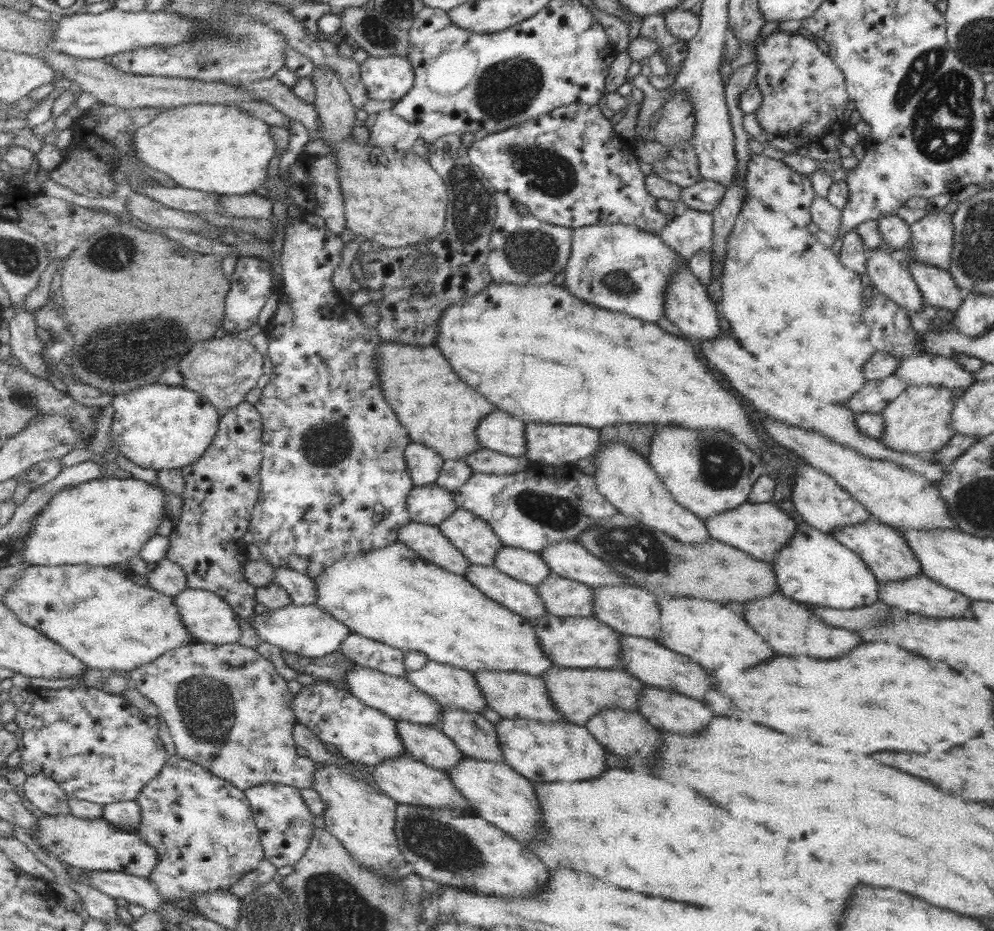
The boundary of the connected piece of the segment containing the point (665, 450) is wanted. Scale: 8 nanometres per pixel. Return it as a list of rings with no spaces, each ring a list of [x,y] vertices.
[[[659,426],[648,460],[674,499],[701,520],[747,503],[751,486],[759,476],[767,473],[759,456],[731,434],[719,430],[691,430],[685,426]]]

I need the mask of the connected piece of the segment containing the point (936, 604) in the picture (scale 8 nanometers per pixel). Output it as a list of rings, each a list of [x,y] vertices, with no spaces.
[[[915,574],[909,578],[901,578],[897,582],[881,582],[877,588],[877,600],[906,613],[919,614],[931,618],[963,618],[968,617],[967,610],[971,599],[955,592],[939,583]]]

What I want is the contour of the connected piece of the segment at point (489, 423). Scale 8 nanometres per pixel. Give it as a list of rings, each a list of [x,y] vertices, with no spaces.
[[[497,410],[481,420],[477,430],[478,441],[483,443],[483,448],[491,449],[509,456],[524,456],[529,452],[527,449],[527,426],[523,419],[517,418],[508,412]]]

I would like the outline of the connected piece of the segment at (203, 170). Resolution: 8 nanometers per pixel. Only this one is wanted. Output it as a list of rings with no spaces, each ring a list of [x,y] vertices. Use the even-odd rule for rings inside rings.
[[[191,104],[163,109],[154,122],[135,132],[135,142],[138,158],[143,159],[157,175],[169,177],[174,185],[220,195],[262,191],[269,178],[269,164],[280,154],[269,123],[237,106],[223,104]]]

